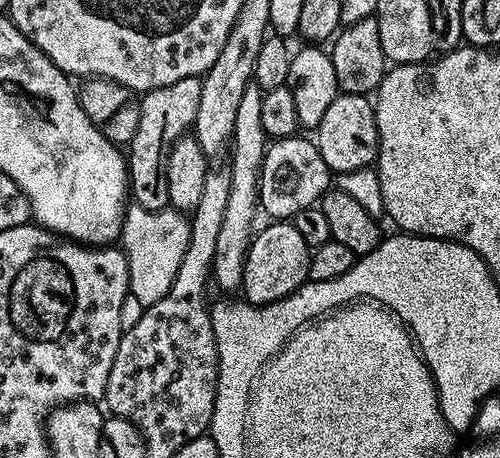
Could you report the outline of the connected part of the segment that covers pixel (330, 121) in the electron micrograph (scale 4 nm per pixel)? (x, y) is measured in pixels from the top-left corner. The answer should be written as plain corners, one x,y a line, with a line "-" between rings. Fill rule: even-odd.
337,94
334,104
323,114
322,124
315,128
314,141
328,169
337,175
371,167
380,155
375,105
362,94

